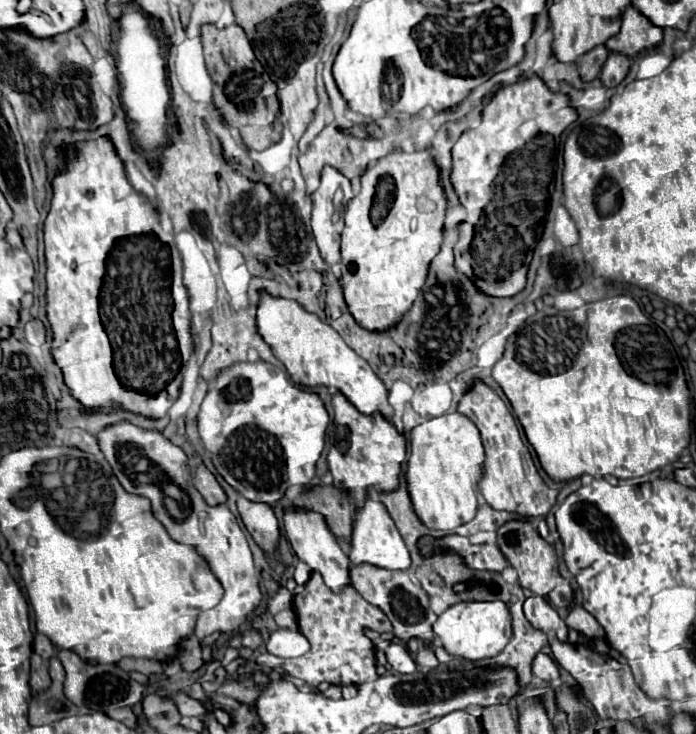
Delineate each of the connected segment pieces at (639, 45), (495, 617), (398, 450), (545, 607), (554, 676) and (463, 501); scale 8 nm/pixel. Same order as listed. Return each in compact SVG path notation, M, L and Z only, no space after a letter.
M629 6L623 14L623 24L619 34L611 36L605 46L611 52L619 52L619 54L627 54L629 58L637 56L641 50L647 48L647 28L651 28L653 24L647 20L647 16L643 16L637 8Z
M457 602L439 614L433 624L433 632L439 636L443 648L451 656L467 660L483 660L497 656L511 638L511 612L505 602Z
M341 392L333 394L333 422L327 428L327 436L329 436L329 454L327 454L327 462L329 462L329 470L333 474L333 482L335 486L351 486L351 496L355 496L357 506L363 506L363 500L367 496L369 490L377 490L377 492L387 492L387 490L395 490L395 486L399 486L399 468L401 462L405 460L405 436L397 432L397 428L383 418L379 412L373 414L361 414Z
M543 596L525 598L523 612L525 612L525 618L531 622L531 626L535 626L537 630L543 630L543 632L555 630L557 638L561 642L567 642L567 626L565 626L565 622L559 618L555 608Z
M539 652L535 658L533 658L533 674L539 680L545 682L557 682L559 680L559 670L557 670L557 664L551 656L547 656L545 652Z
M459 412L425 420L411 430L411 456L407 460L405 480L411 506L429 530L451 532L475 518L475 490L483 476L483 458L485 454L477 426Z

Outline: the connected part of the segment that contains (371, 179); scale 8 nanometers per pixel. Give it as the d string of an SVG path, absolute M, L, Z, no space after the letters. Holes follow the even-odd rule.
M395 150L395 152L389 152L387 156L379 158L363 176L361 176L361 190L357 196L353 196L347 204L347 210L345 210L345 228L343 228L343 236L341 236L341 270L343 270L343 276L341 276L341 286L343 286L343 292L345 292L345 300L347 300L347 306L349 306L349 312L353 314L353 318L367 330L387 330L391 326L395 326L399 322L399 318L403 318L403 314L411 308L413 300L417 298L421 286L425 284L425 278L427 278L427 268L431 264L431 260L435 258L435 254L439 252L441 248L441 240L443 240L443 220L445 220L445 208L447 208L447 200L445 200L445 192L441 188L441 180L439 180L439 166L437 162L433 160L431 152L429 150L415 150L411 154L403 152L403 150ZM383 176L391 176L393 178L393 186L389 186L387 190L381 188L381 180Z

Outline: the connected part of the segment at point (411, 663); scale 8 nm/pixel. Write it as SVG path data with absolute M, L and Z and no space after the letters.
M391 642L391 644L387 646L385 654L387 654L387 662L393 666L395 672L401 672L401 674L411 674L411 672L415 672L415 660L413 660L413 656L407 652L405 646Z

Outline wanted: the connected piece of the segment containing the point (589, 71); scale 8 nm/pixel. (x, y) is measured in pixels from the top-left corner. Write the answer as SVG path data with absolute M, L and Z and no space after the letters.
M599 44L599 46L595 46L593 50L589 50L587 54L583 54L583 56L577 60L581 78L583 78L585 82L595 80L595 78L599 76L599 72L601 72L601 66L603 66L605 60L607 60L607 56L609 56L609 50L607 50L603 44Z

